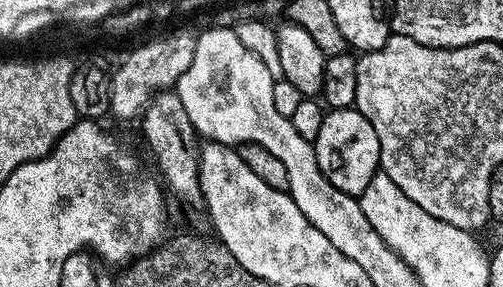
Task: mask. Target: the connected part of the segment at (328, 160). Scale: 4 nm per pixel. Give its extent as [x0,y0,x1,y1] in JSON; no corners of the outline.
[313,108,380,196]

